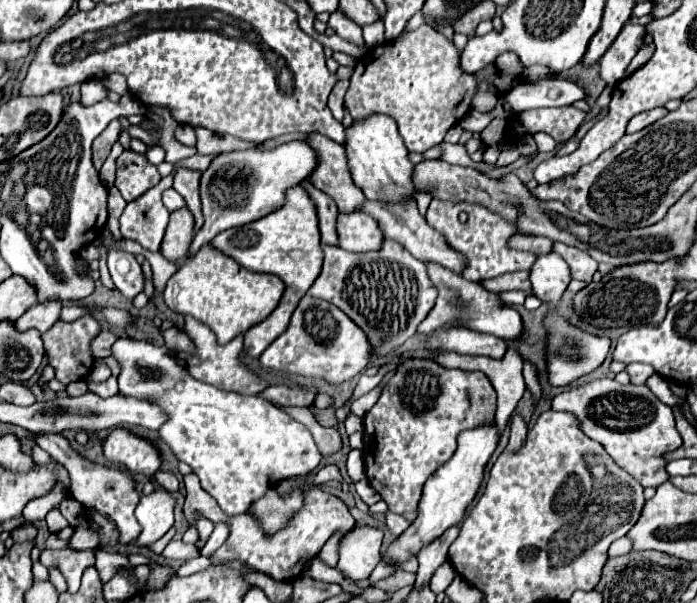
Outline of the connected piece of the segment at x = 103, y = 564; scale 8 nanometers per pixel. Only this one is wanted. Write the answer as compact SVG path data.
M96 548L94 554L96 554L96 568L98 568L98 574L100 574L102 582L108 582L116 574L116 570L122 568L122 566L128 568L130 572L134 572L128 558L118 554L118 552L106 552L104 548L100 548L100 550Z

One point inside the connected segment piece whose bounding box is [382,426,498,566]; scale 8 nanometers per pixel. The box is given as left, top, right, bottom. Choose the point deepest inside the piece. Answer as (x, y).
(446, 495)

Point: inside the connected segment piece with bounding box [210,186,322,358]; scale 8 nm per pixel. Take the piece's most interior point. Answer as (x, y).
(286, 242)

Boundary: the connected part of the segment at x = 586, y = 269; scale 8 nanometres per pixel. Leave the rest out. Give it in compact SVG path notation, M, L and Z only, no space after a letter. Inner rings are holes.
M554 242L554 252L558 252L566 260L574 280L592 282L592 276L598 270L598 264L584 250L578 250L578 248L562 244L562 242Z

